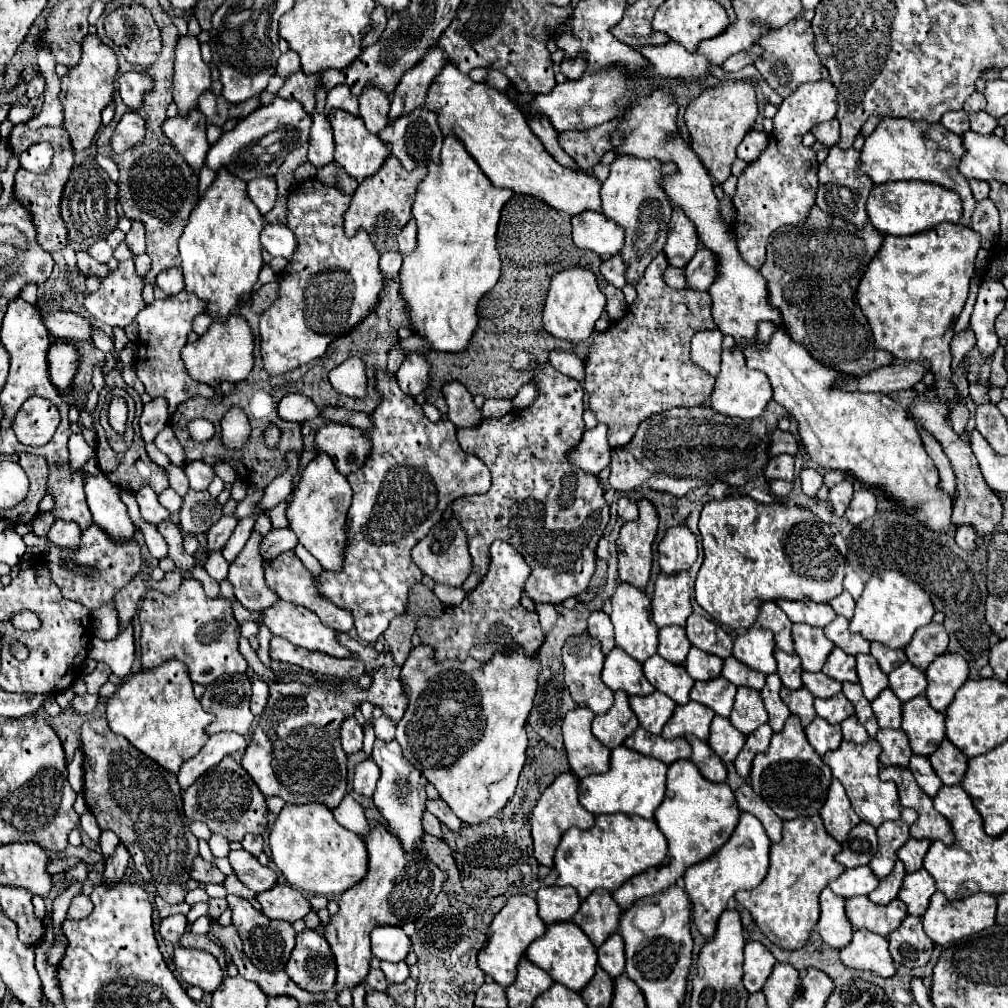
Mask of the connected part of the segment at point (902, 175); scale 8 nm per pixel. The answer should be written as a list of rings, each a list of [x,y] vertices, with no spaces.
[[[884,118],[864,142],[858,174],[870,176],[874,184],[884,184],[890,180],[922,180],[946,186],[958,192],[958,196],[962,198],[964,214],[960,224],[970,228],[970,218],[976,208],[976,200],[970,192],[968,180],[958,172],[962,152],[962,138],[954,132],[948,132],[942,124],[910,122],[906,118]]]

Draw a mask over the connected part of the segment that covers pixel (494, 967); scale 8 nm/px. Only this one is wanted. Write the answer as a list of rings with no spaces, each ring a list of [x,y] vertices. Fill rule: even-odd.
[[[512,896],[506,906],[496,914],[488,928],[488,940],[478,954],[480,968],[494,978],[500,986],[510,986],[516,980],[518,960],[524,956],[526,948],[546,932],[546,924],[538,916],[538,904],[530,896]]]

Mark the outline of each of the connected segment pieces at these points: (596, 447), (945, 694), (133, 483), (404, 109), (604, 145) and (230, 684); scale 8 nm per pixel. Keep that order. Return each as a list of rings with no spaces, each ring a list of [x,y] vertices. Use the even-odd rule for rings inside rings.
[[[598,424],[592,430],[586,430],[582,434],[582,440],[566,454],[566,458],[570,458],[570,462],[582,468],[584,472],[598,476],[598,472],[610,464],[612,448],[608,446],[606,434],[608,432],[604,424]]]
[[[946,652],[938,656],[924,674],[928,682],[926,698],[930,706],[938,712],[946,712],[956,690],[968,680],[968,664],[962,656]]]
[[[113,368],[110,370],[111,373],[105,378],[105,386],[99,393],[99,402],[91,414],[94,422],[94,428],[96,431],[96,435],[98,438],[98,448],[96,448],[96,458],[98,458],[98,466],[100,466],[100,470],[102,470],[102,474],[114,484],[114,486],[118,486],[118,488],[122,488],[122,490],[128,490],[128,492],[138,492],[138,488],[142,488],[142,486],[150,486],[156,494],[160,494],[162,490],[166,490],[168,488],[168,478],[166,478],[166,472],[164,472],[164,468],[160,468],[158,464],[154,464],[150,458],[148,458],[148,454],[146,454],[146,450],[144,450],[144,440],[142,440],[140,427],[139,427],[139,418],[143,410],[144,404],[142,403],[139,394],[132,388],[125,385],[125,382],[122,381],[121,373],[118,369]],[[124,387],[126,391],[130,395],[134,395],[133,400],[136,406],[136,416],[133,421],[134,427],[134,441],[132,446],[124,452],[124,454],[118,454],[118,452],[108,452],[108,440],[105,435],[105,431],[99,423],[99,412],[104,406],[105,396],[109,393],[109,391],[113,388],[121,388]]]
[[[440,46],[430,48],[426,60],[418,62],[418,66],[414,66],[396,86],[394,90],[394,100],[392,100],[392,108],[390,108],[390,116],[388,116],[388,124],[390,120],[396,120],[402,114],[412,112],[414,108],[420,108],[424,104],[426,98],[426,90],[430,86],[430,82],[434,80],[434,76],[438,74],[438,68],[442,68],[442,64],[446,62],[446,54]]]
[[[606,122],[602,126],[594,126],[580,132],[562,132],[558,136],[560,146],[576,160],[576,164],[590,172],[594,164],[610,150],[610,134],[616,128],[616,122]]]
[[[234,674],[222,676],[214,684],[208,684],[200,704],[206,712],[212,712],[216,718],[206,728],[208,734],[216,732],[236,732],[248,734],[252,726],[252,712],[250,712],[250,676],[248,674]]]

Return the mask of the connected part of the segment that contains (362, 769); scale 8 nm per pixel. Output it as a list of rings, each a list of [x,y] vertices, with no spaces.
[[[364,760],[356,766],[352,788],[354,788],[356,794],[372,798],[378,778],[380,778],[380,768],[374,764],[374,760]]]

